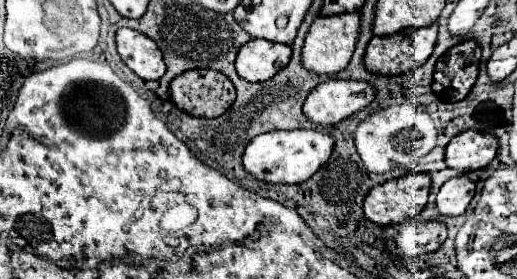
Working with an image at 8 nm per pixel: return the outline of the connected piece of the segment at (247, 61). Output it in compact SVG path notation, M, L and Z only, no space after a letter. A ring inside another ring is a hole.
M250 40L236 58L236 72L248 82L270 80L290 62L290 46L266 40Z

